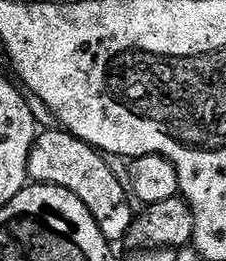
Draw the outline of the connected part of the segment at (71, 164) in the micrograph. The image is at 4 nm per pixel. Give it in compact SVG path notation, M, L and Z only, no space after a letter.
M58 128L51 129L48 133L40 132L36 136L35 143L31 147L31 154L27 160L27 176L32 182L40 185L56 185L62 189L68 189L70 193L75 194L80 201L87 204L91 214L95 216L95 220L100 222L103 232L111 235L119 225L119 220L123 217L123 189L125 193L125 185L115 178L113 170L107 166L108 158L96 149L92 149L79 138L75 138L73 134L60 131Z

